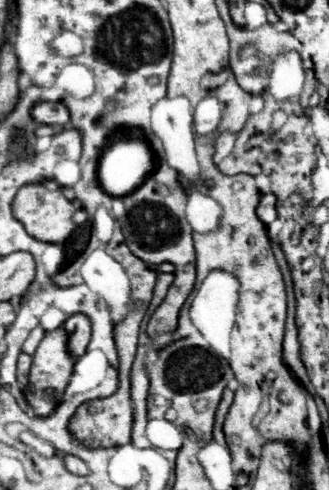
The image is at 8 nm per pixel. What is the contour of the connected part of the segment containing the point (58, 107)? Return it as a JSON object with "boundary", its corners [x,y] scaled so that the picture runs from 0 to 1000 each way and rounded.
{"boundary":[[[109,208],[91,224],[91,237],[116,249],[116,253],[201,253],[213,245],[207,224],[188,208]]]}

